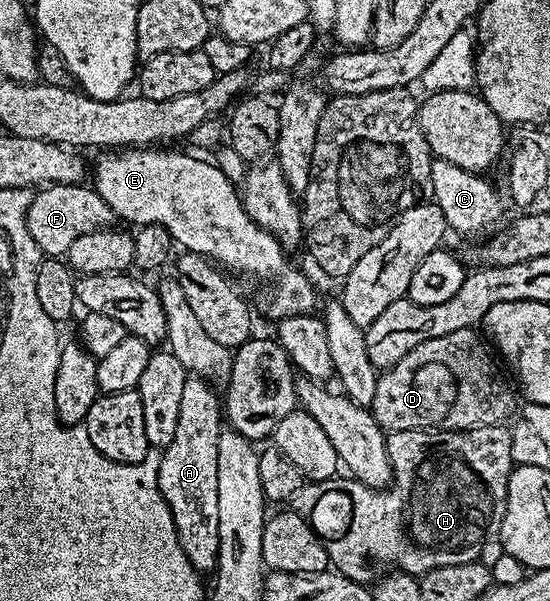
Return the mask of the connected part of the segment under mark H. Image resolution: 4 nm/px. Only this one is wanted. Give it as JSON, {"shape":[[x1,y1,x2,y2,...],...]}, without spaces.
{"shape":[[506,425,497,427,477,427,467,431,439,431,437,429,423,429,420,431,392,431,387,434,386,448,388,449,390,463,393,465,394,477,388,489,375,489,365,487,360,480,356,479,356,517,346,533,326,535,322,544,326,546,326,552,330,558,329,566,337,574,348,577,352,581,363,585,370,585,379,578,378,563,386,569,397,569,399,572,421,577,428,574,432,569,441,567,459,567,465,563,473,563,479,558,478,555,490,543,490,538,497,536,502,529,504,513,506,512,506,498,508,497,508,481,510,472,516,464,512,459,512,435,511,428]]}

